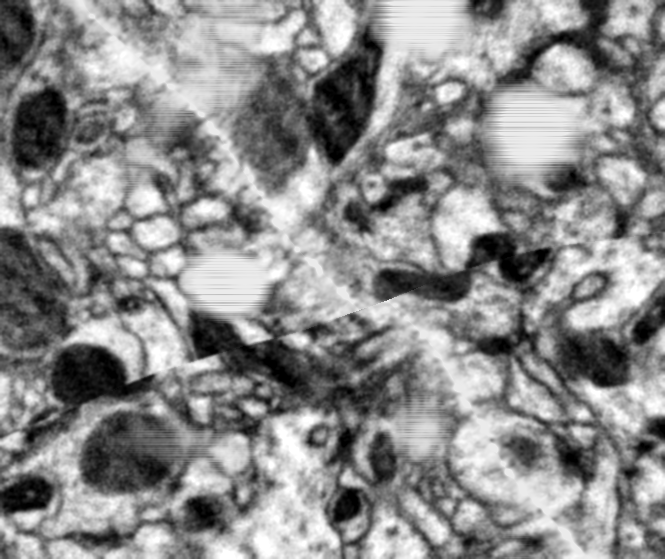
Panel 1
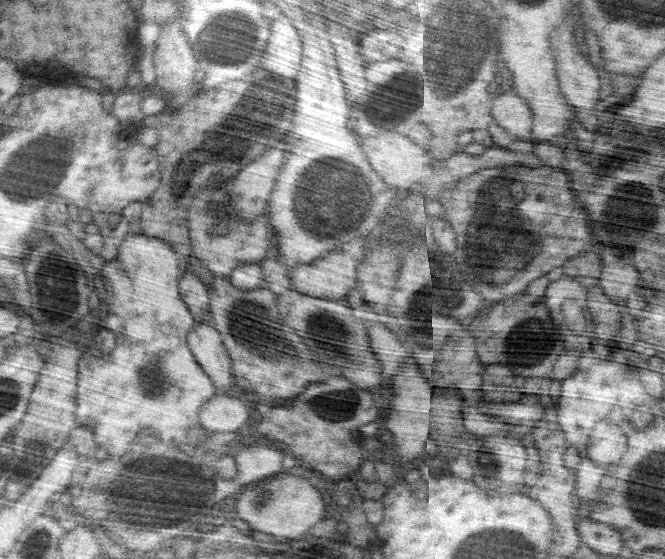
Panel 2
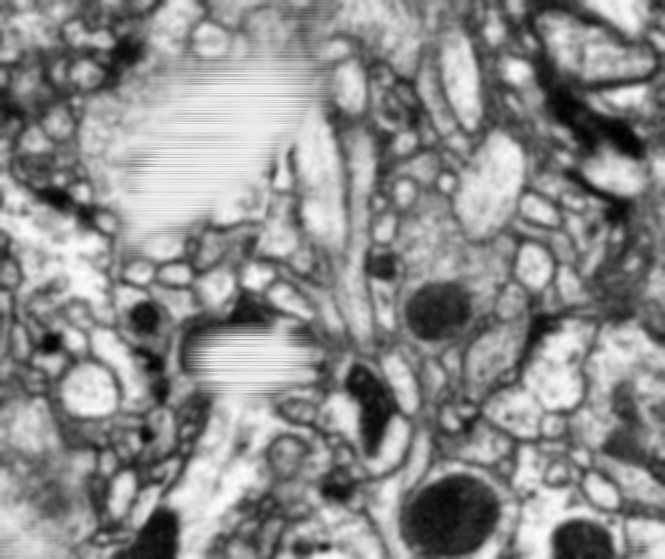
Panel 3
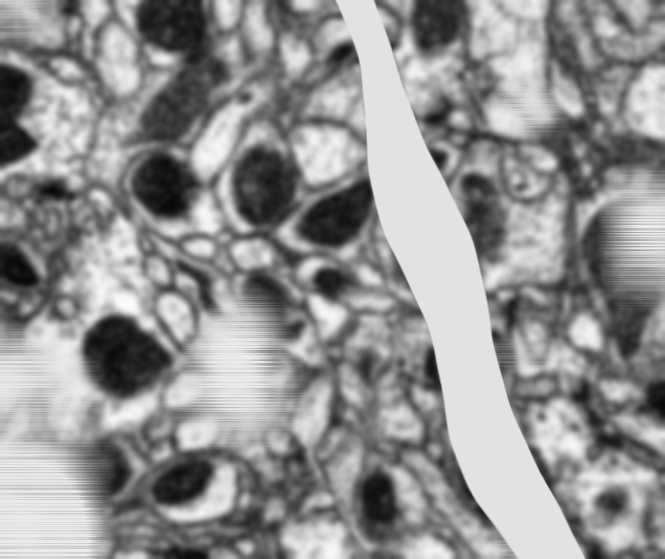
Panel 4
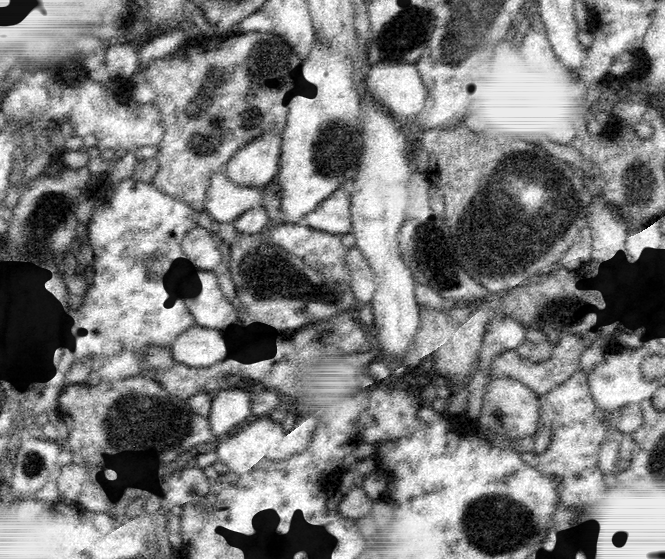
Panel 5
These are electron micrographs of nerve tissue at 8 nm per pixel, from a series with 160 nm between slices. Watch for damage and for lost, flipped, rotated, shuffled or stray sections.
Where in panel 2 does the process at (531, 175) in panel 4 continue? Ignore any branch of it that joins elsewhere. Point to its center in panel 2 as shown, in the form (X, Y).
(455, 30)

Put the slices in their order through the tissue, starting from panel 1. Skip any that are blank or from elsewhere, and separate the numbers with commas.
1, 3, 5, 2, 4

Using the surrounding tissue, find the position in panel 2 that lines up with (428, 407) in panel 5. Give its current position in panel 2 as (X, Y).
(419, 477)

